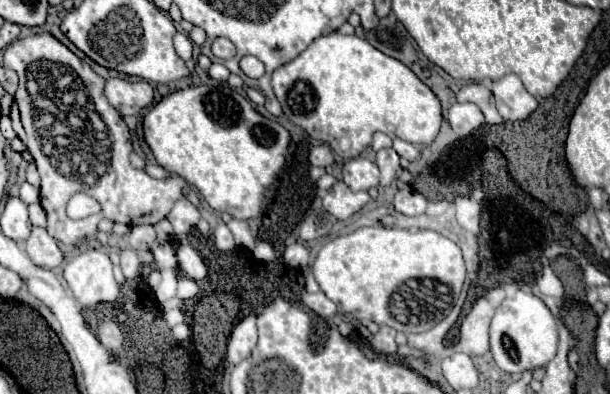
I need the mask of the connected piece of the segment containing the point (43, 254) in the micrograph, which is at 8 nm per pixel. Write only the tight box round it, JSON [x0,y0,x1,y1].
[25,226,65,268]

